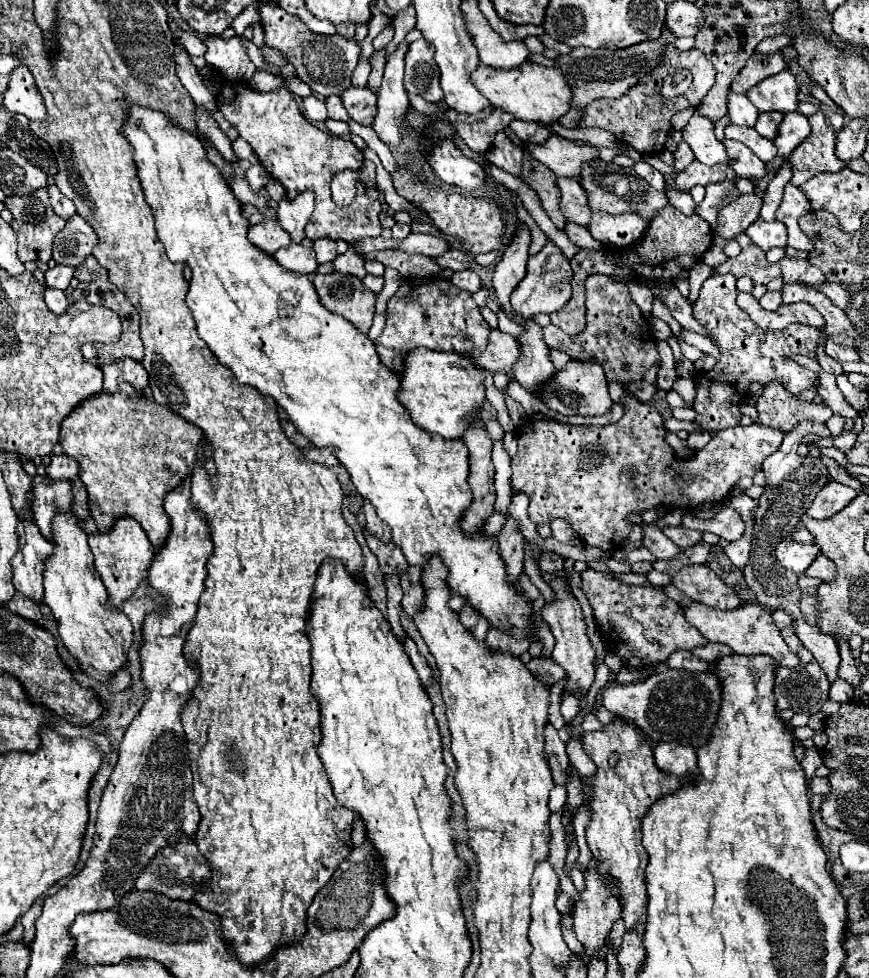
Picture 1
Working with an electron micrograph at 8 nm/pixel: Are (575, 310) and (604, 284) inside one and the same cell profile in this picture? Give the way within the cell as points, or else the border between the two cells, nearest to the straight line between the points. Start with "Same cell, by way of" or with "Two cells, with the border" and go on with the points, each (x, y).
Two cells, with the border (585, 328), (587, 313), (585, 306), (586, 279), (590, 275), (608, 274), (612, 279), (624, 283)

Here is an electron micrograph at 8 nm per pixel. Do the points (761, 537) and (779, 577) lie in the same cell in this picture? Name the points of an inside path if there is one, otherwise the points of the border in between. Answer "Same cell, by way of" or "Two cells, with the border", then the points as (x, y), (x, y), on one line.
Same cell, by way of (765, 559)

